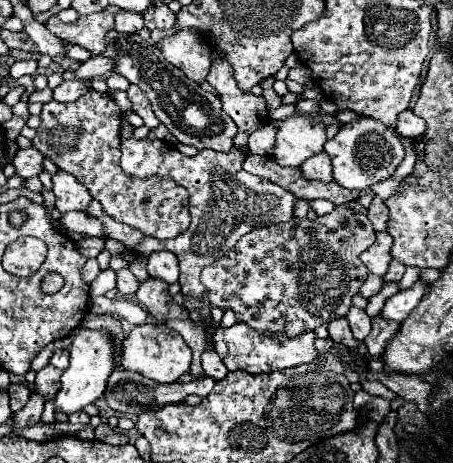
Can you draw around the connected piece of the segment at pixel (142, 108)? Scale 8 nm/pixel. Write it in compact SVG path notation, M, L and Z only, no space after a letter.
M131 85L131 87L127 89L127 95L129 95L131 103L133 103L133 111L145 121L145 125L147 125L149 129L155 129L161 121L159 121L159 119L155 117L155 113L151 111L149 101L147 101L147 97L141 93L141 89L139 89L137 85Z

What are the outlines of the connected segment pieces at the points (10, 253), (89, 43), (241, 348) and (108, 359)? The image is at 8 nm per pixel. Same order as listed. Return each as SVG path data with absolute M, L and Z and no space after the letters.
M19 237L7 245L3 255L3 269L19 277L29 277L41 267L45 255L47 247L41 239Z
M99 11L79 17L75 23L63 23L59 17L51 17L47 21L47 29L61 39L69 39L71 43L87 47L93 55L101 55L105 51L105 33L113 29L113 15Z
M235 323L229 329L217 329L215 333L215 351L219 353L221 361L229 371L247 371L247 373L269 373L275 369L287 369L301 363L313 363L317 351L313 347L315 333L307 331L301 337L289 339L285 335L269 335L263 331L253 331L245 323Z
M79 327L73 335L73 343L69 347L71 351L71 365L69 369L61 375L61 389L55 397L55 411L57 413L77 413L81 411L85 405L95 403L107 385L107 379L113 371L113 343L111 339L101 333L101 331L85 331L85 327Z

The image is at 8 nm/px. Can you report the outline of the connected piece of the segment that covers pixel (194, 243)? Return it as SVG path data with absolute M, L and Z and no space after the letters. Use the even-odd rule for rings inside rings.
M123 139L121 141L121 169L125 175L161 175L169 177L175 183L183 185L189 191L189 213L191 213L191 225L181 237L159 241L153 237L143 235L137 229L131 229L123 223L113 221L109 215L103 213L101 205L97 201L91 201L89 215L99 219L105 227L105 237L113 237L121 241L127 249L131 249L137 257L149 257L155 251L167 249L173 251L179 259L181 269L181 293L193 299L201 299L205 295L205 285L199 281L199 275L203 267L211 265L215 259L225 255L229 247L233 247L245 233L267 227L273 223L289 221L293 217L295 197L281 189L279 185L273 185L271 181L265 181L257 175L247 173L241 163L245 161L245 153L231 149L229 153L213 151L213 149L201 149L195 157L187 157L177 151L177 147L159 141L159 139ZM215 181L215 205L211 201L213 195L213 183Z

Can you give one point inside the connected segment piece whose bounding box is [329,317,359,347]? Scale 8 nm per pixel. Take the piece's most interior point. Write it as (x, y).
(339, 331)

